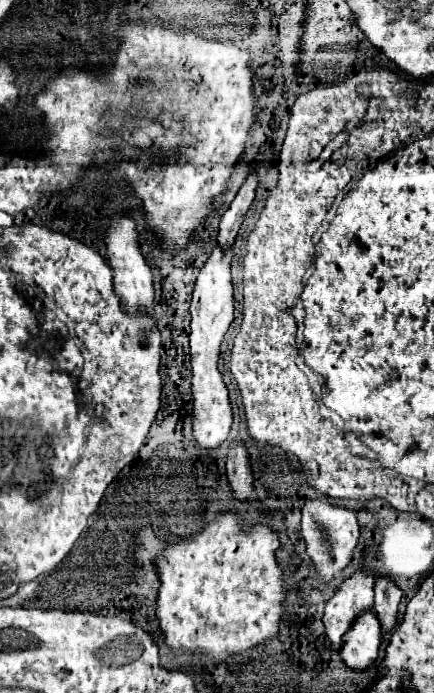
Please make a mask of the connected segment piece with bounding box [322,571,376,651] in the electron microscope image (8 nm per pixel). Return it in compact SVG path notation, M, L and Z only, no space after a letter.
M358 571L350 579L346 579L334 597L326 603L324 609L324 627L326 635L332 643L332 649L340 651L344 633L350 631L354 621L364 611L372 611L374 607L374 575Z

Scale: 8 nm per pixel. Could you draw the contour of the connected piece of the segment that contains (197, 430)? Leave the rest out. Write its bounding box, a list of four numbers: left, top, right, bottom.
[190,247,234,451]

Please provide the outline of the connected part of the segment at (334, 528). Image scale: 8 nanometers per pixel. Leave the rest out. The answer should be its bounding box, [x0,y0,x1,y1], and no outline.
[302,499,358,581]

